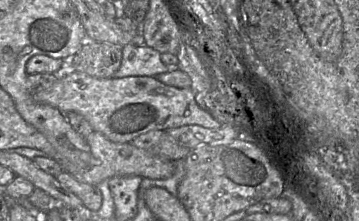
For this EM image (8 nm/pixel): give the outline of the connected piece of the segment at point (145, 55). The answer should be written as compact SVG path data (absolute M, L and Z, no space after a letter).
M125 45L122 47L121 65L113 77L155 77L174 70L178 70L177 65L165 65L157 50L146 45Z

